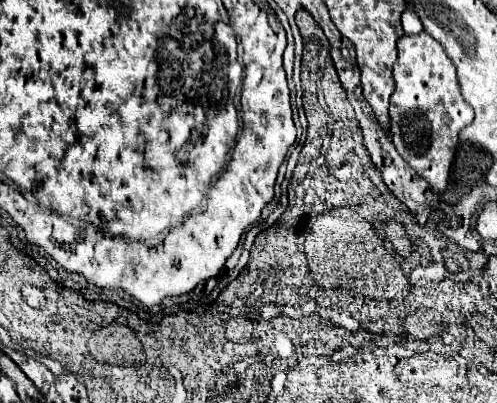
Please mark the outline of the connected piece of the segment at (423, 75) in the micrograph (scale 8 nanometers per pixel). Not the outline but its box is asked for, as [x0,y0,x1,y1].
[390,35,474,191]

